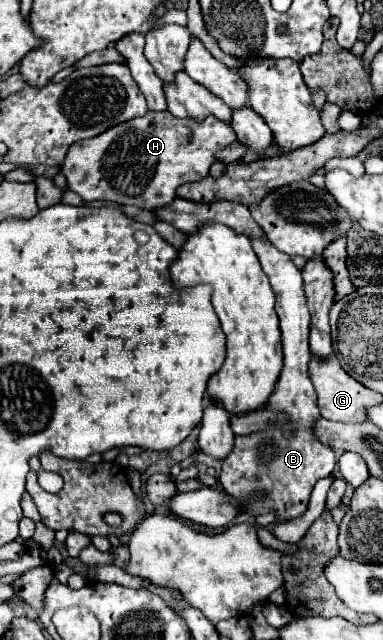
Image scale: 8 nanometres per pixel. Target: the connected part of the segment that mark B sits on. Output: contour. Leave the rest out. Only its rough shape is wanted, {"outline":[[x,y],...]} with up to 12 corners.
{"outline":[[251,245],[277,297],[283,369],[263,409],[287,423],[235,437],[219,481],[253,517],[305,513],[337,459],[313,431],[301,271]]}

